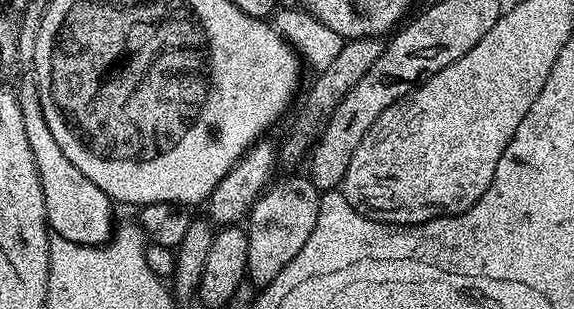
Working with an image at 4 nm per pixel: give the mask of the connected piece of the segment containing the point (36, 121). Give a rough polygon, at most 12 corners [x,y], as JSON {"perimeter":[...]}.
{"perimeter":[[36,75],[16,86],[48,228],[74,244],[114,235],[114,202],[45,122]]}

